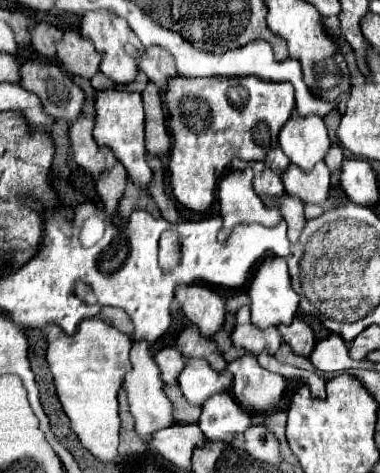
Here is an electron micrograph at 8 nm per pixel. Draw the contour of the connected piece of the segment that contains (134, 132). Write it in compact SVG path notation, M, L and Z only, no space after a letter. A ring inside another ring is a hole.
M104 89L96 91L96 125L92 135L98 145L106 145L114 151L116 159L126 167L128 177L140 185L148 187L152 179L152 171L146 163L146 147L144 147L144 109L142 97L136 91L118 91L118 89Z

